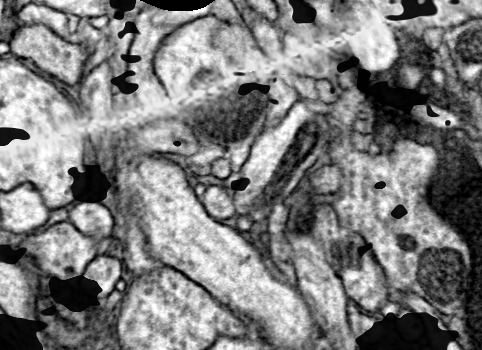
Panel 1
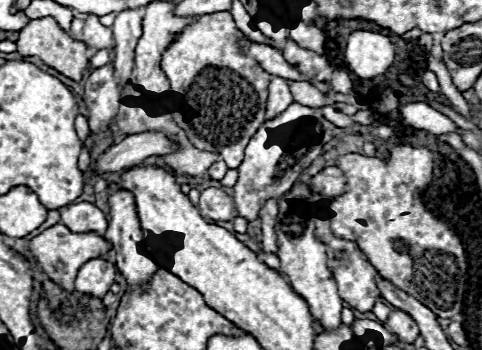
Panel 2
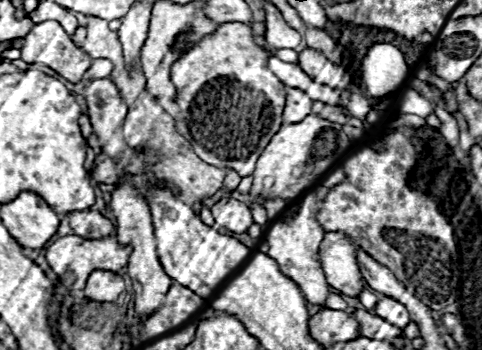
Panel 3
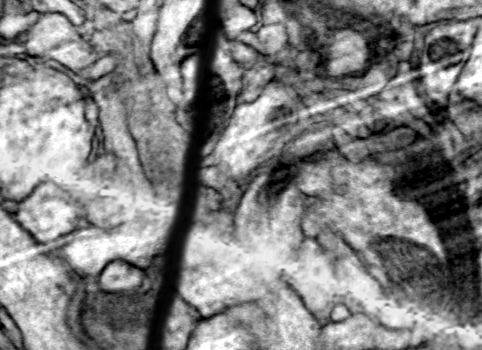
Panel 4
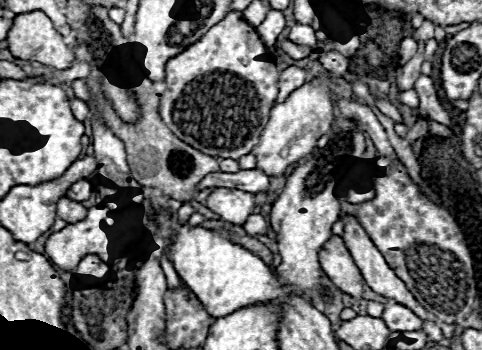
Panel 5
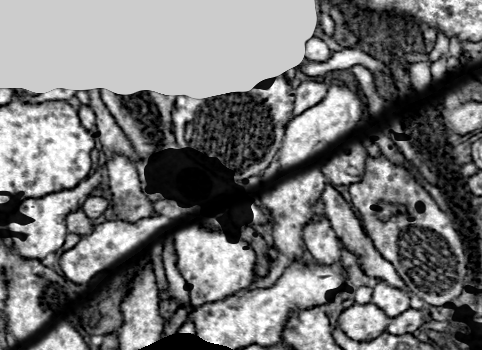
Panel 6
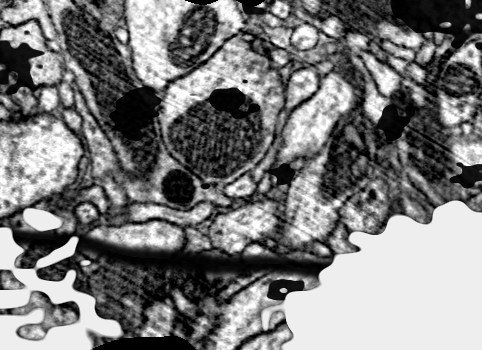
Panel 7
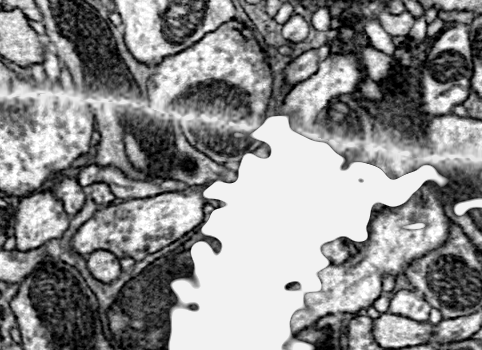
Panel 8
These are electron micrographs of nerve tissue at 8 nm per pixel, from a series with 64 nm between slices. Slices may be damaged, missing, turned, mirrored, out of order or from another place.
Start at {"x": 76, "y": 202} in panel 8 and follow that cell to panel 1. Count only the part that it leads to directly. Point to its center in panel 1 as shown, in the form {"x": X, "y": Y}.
{"x": 91, "y": 219}

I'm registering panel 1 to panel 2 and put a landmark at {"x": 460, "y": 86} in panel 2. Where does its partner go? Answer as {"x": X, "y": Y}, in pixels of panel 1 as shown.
{"x": 466, "y": 84}

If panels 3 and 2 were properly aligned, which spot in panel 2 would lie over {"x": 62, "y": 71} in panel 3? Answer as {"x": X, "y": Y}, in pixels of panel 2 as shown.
{"x": 56, "y": 65}

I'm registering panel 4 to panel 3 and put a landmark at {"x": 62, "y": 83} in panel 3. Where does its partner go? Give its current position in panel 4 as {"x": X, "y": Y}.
{"x": 71, "y": 77}

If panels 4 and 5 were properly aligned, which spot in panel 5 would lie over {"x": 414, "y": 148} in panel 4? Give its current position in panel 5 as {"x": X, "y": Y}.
{"x": 437, "y": 152}

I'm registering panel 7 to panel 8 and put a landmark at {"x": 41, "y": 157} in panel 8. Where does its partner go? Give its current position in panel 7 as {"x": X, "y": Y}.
{"x": 30, "y": 179}

